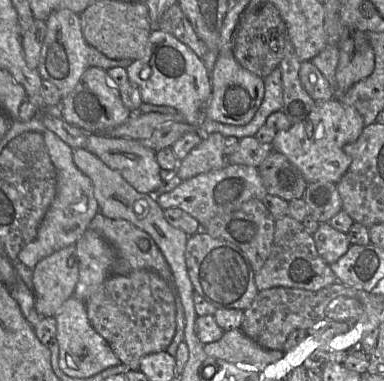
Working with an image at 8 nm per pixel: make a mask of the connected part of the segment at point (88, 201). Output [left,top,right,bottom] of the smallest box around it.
[16,130,99,270]

